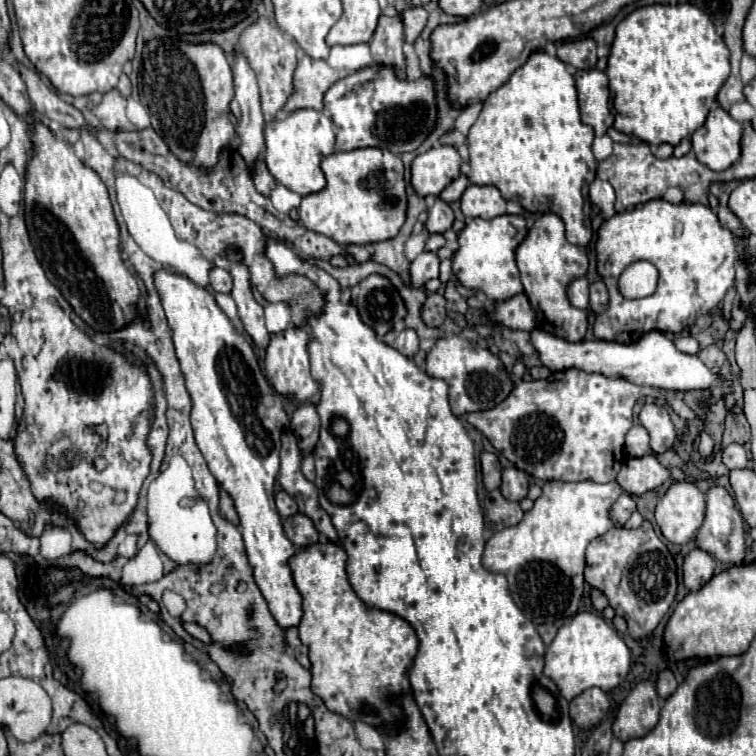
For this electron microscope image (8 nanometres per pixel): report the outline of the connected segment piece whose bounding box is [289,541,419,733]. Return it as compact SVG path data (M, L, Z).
M319 541L307 545L289 559L295 587L303 597L303 619L299 623L299 639L303 645L309 647L309 659L313 665L311 689L325 701L329 711L335 711L347 717L349 721L361 719L375 727L383 725L389 733L393 733L393 723L395 727L403 723L403 711L401 707L393 705L389 697L409 691L409 669L417 653L419 639L413 627L403 617L389 611L373 609L355 595L345 573L345 561L347 555L343 547L333 541Z

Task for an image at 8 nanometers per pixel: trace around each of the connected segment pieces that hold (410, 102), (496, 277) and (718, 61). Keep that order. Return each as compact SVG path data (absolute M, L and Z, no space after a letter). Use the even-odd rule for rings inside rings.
M369 65L339 79L323 97L337 129L335 151L383 147L395 155L415 151L437 125L437 91L433 77L399 79L391 65Z
M509 215L495 219L471 219L457 237L459 249L453 253L453 273L469 289L481 289L489 301L503 301L523 293L519 269L515 267L515 247L519 245L517 229L511 225Z
M691 3L675 7L647 5L635 9L617 25L605 73L609 77L609 91L615 109L613 127L621 133L635 135L649 145L677 145L705 123L709 105L729 77L729 51L723 39L715 33L707 13L699 7Z

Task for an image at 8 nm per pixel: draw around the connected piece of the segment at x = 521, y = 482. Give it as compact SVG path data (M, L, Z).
M507 467L503 469L503 483L501 483L501 493L505 499L511 501L521 501L527 497L529 489L529 477L519 471L517 467Z

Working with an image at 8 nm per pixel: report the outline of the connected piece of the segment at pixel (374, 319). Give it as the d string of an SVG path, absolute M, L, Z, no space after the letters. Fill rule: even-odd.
M369 275L349 291L349 301L357 307L359 317L379 337L393 329L405 317L405 305L397 289L381 275Z

